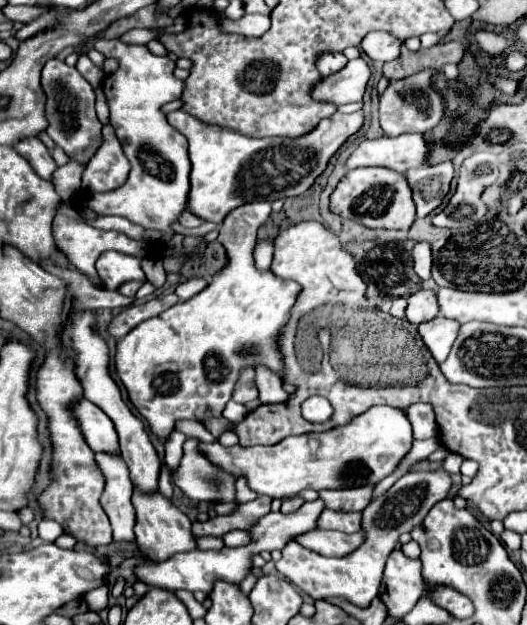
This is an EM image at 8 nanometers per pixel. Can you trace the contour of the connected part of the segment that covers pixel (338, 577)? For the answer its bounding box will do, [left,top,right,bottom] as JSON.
[275,453,463,609]

